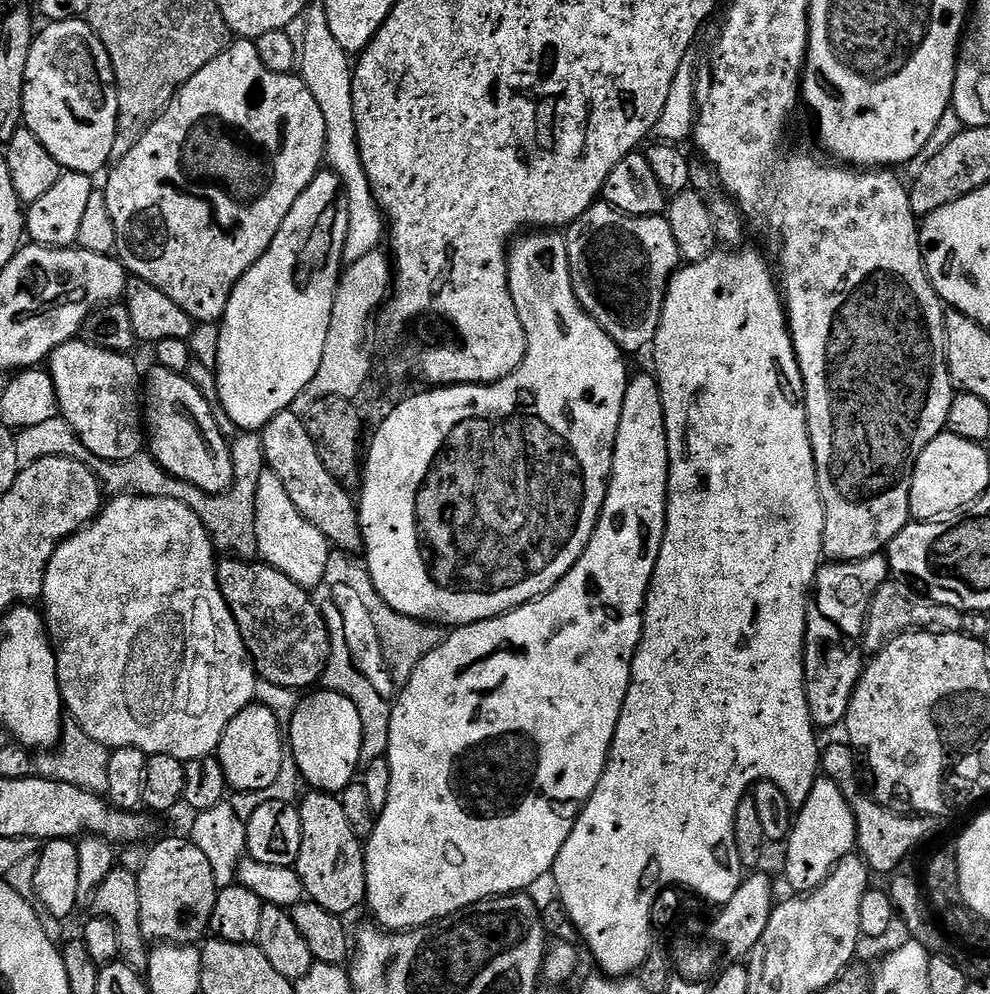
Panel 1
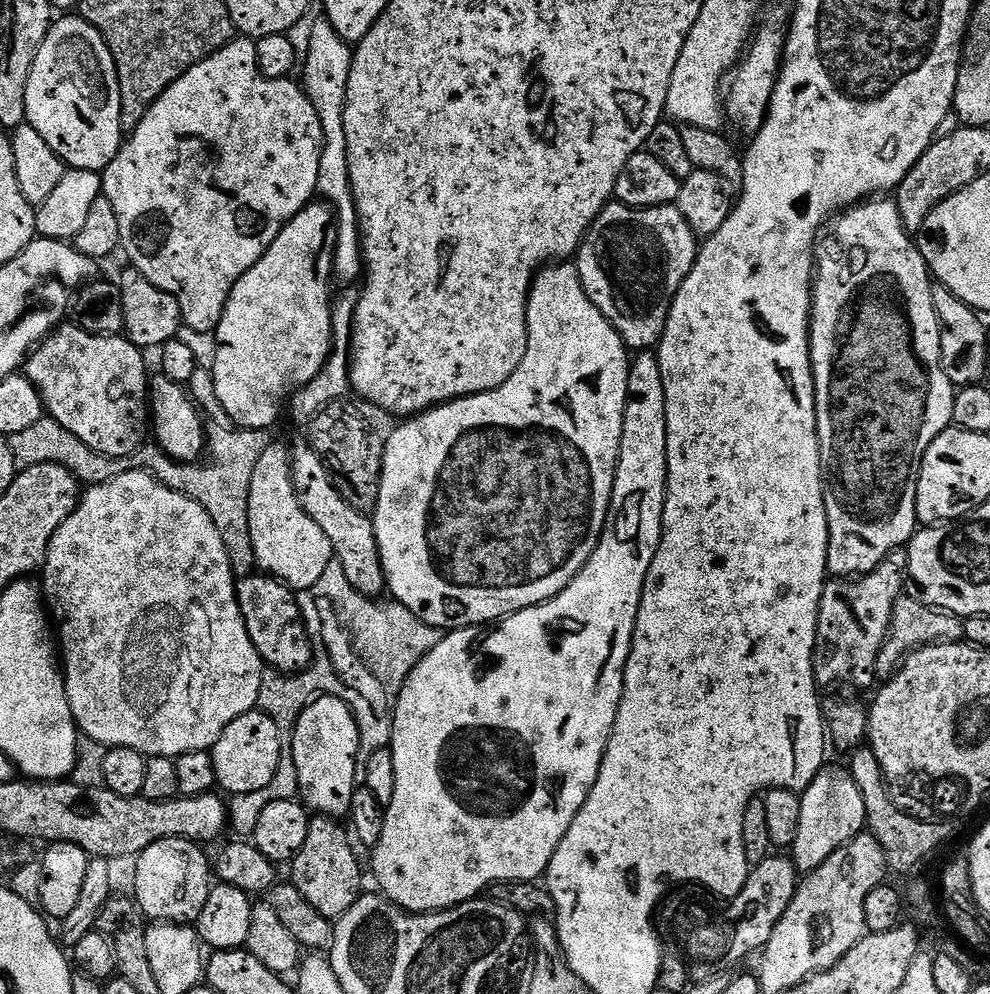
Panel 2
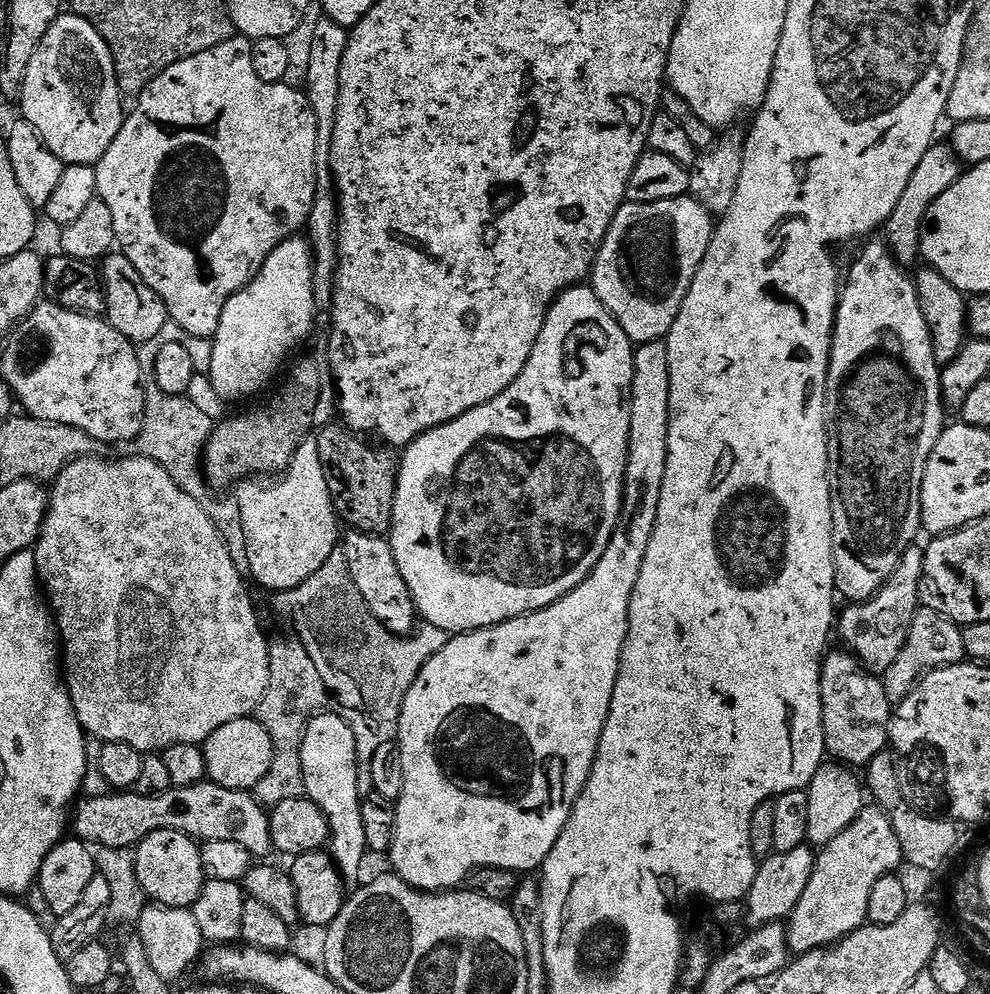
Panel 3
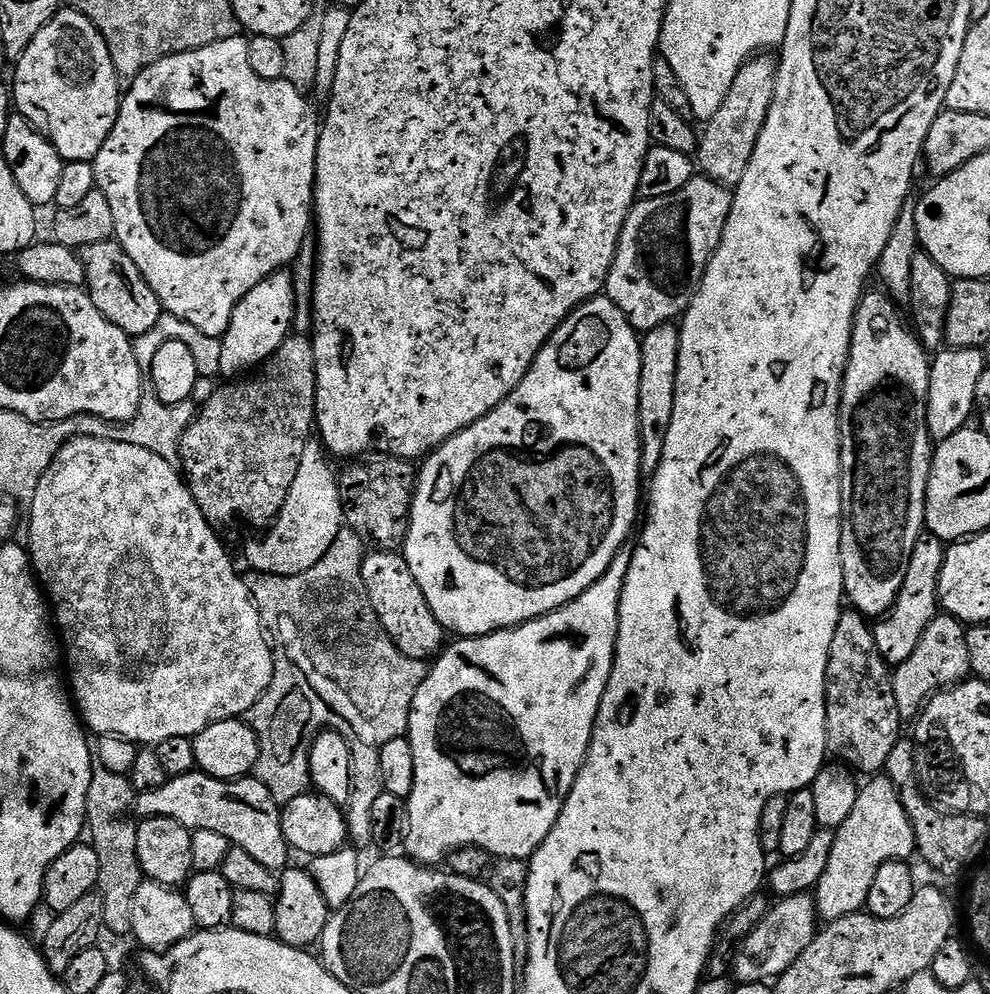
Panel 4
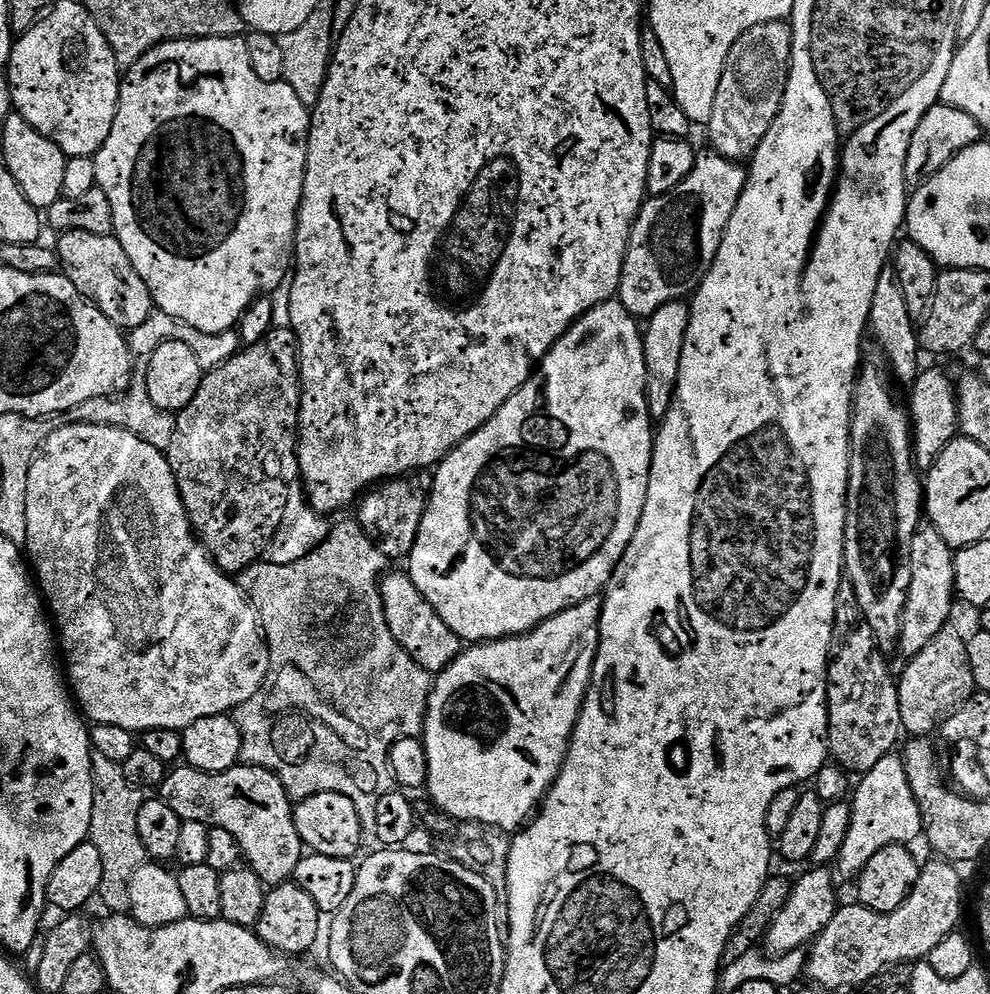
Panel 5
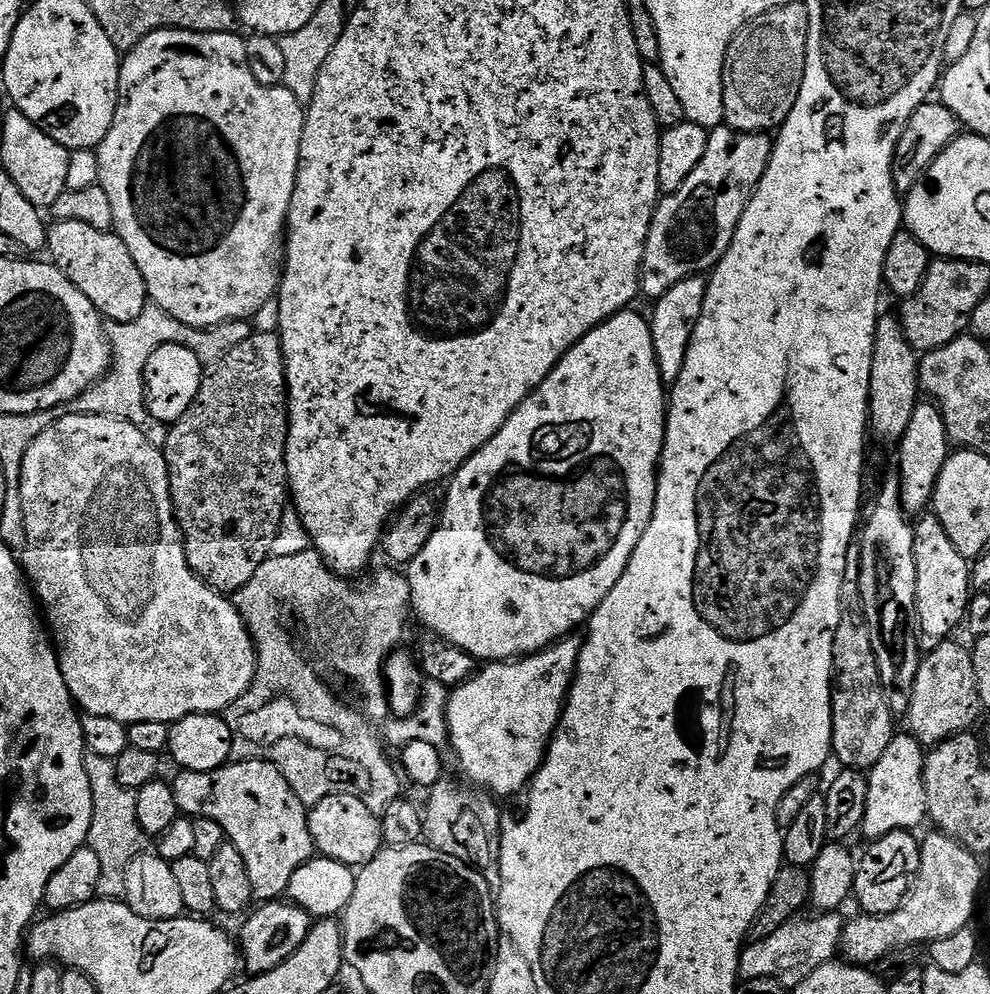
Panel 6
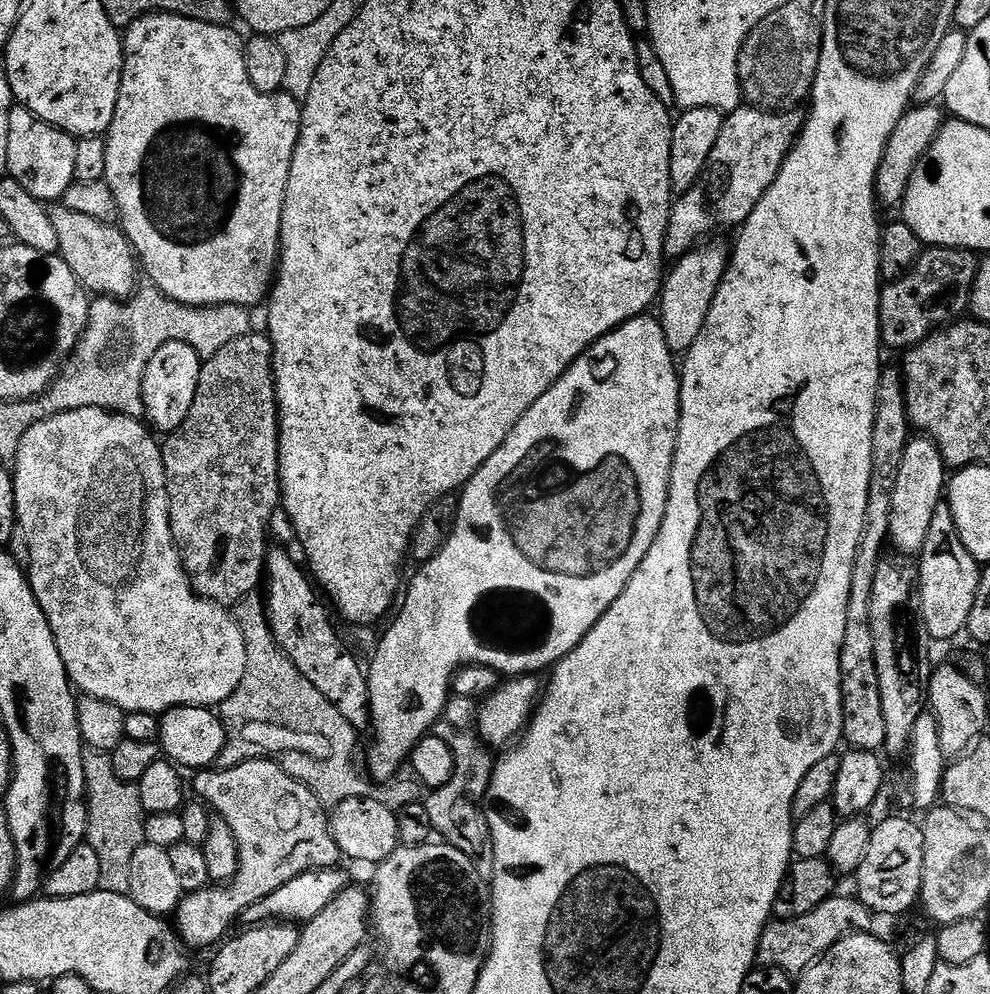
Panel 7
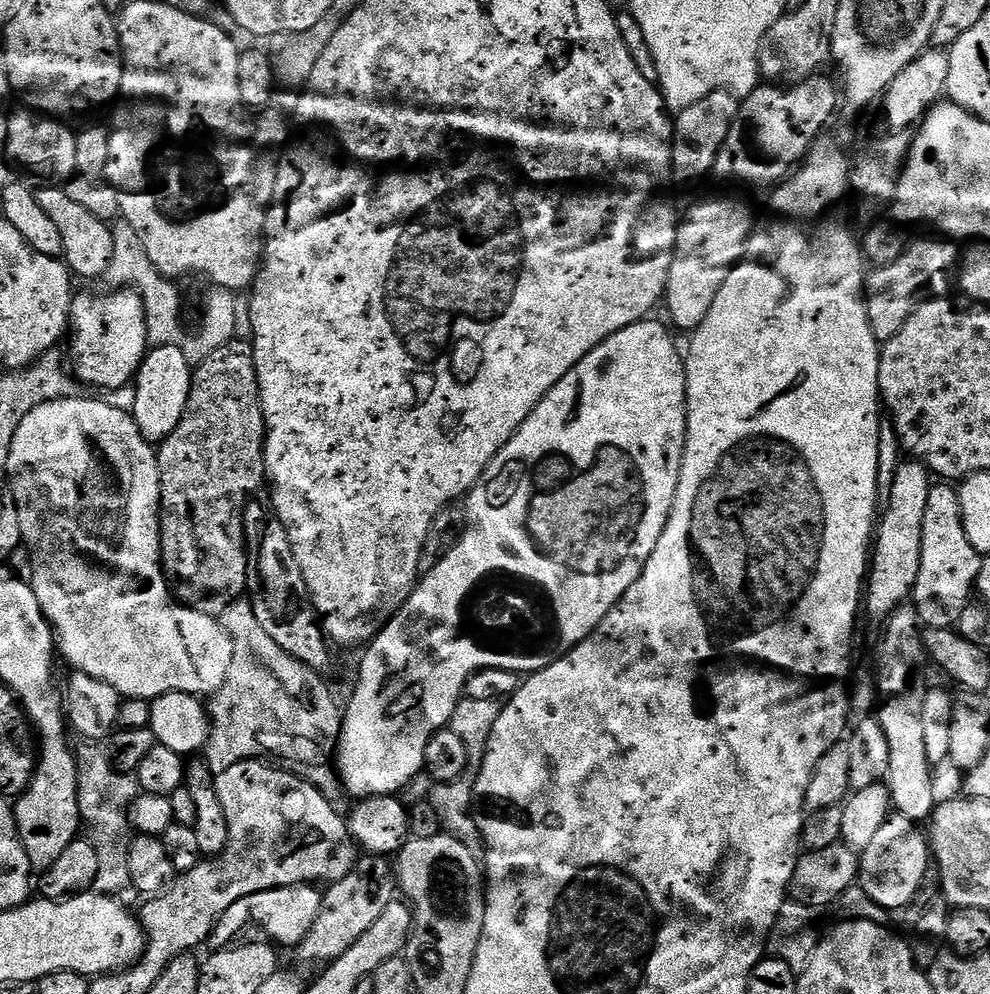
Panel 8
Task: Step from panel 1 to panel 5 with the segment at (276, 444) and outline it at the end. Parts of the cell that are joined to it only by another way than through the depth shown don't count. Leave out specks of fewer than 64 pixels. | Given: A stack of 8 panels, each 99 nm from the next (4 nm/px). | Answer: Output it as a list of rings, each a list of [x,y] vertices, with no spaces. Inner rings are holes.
[[[389,571],[380,581],[380,597],[386,614],[386,626],[390,626],[394,642],[398,642],[398,646],[402,646],[402,650],[406,650],[406,654],[410,654],[410,658],[422,666],[422,670],[433,674],[445,672],[460,657],[466,647],[465,641],[454,634],[454,630],[450,630],[442,618],[438,618],[434,606],[426,602],[422,590],[414,586],[407,571]]]

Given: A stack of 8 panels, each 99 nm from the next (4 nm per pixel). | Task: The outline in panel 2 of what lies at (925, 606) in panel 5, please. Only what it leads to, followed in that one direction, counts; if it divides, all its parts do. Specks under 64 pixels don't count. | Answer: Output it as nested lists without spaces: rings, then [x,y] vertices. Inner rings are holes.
[[[895,548],[873,572],[845,582],[840,578],[832,578],[824,585],[824,593],[820,599],[818,610],[818,626],[816,627],[816,649],[812,652],[816,683],[821,689],[840,688],[845,684],[848,688],[868,688],[877,683],[876,663],[882,650],[888,631],[892,628],[894,606],[905,595],[904,584],[908,579],[908,554],[904,548]]]

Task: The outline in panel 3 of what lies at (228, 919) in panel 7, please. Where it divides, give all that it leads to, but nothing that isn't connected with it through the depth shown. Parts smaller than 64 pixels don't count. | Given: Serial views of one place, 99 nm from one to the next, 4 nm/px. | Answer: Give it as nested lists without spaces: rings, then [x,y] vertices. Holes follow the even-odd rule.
[[[211,782],[171,788],[166,794],[138,796],[135,791],[119,794],[89,796],[81,799],[74,808],[74,832],[89,846],[135,849],[154,830],[178,830],[197,842],[224,839],[239,842],[250,850],[253,858],[264,858],[273,851],[270,838],[269,813],[251,791],[235,792]]]

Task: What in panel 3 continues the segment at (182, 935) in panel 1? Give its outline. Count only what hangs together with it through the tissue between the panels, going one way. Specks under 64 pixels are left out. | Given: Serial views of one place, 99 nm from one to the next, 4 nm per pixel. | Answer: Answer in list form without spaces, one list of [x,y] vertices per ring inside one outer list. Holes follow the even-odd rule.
[[[154,830],[154,834],[141,840],[134,851],[138,882],[142,882],[142,890],[149,901],[171,908],[187,909],[198,902],[198,894],[206,877],[202,870],[200,844],[192,837],[178,830]]]

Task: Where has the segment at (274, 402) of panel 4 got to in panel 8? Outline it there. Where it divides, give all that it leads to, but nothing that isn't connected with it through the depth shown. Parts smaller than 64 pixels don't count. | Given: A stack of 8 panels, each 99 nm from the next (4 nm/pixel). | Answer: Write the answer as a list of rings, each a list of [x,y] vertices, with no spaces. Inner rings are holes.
[[[232,339],[226,346],[218,346],[218,350],[207,353],[204,361],[195,365],[190,386],[190,398],[186,402],[186,410],[182,414],[182,422],[162,441],[158,448],[160,461],[160,562],[164,565],[164,575],[180,603],[198,610],[207,616],[219,617],[235,600],[245,595],[248,586],[248,551],[244,545],[244,507],[260,487],[265,487],[264,471],[264,411],[260,405],[258,378],[254,366],[252,345],[247,339]]]

